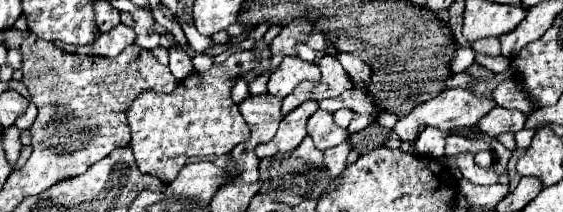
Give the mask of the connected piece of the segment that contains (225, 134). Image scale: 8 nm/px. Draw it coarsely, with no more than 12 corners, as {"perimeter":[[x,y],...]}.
{"perimeter":[[238,50],[126,110],[140,172],[172,182],[190,156],[250,137],[230,98]]}

